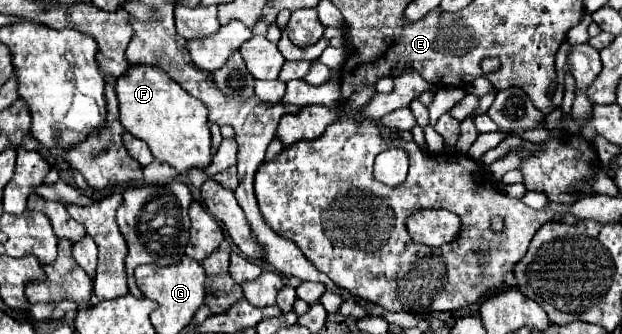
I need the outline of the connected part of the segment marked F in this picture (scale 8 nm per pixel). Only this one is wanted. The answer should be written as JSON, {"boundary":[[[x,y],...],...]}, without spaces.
{"boundary":[[[131,65],[115,83],[121,109],[121,125],[137,139],[143,139],[153,157],[169,163],[179,173],[187,169],[205,169],[211,163],[211,135],[205,105],[183,91],[165,71],[149,65]]]}

